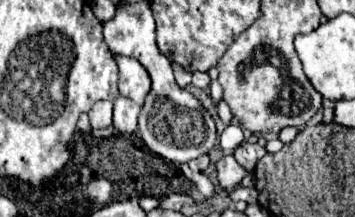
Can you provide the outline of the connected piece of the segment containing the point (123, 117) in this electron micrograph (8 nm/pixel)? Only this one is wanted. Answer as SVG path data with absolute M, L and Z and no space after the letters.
M118 97L114 101L114 127L118 133L134 133L136 131L136 119L140 113L140 105L132 99Z

